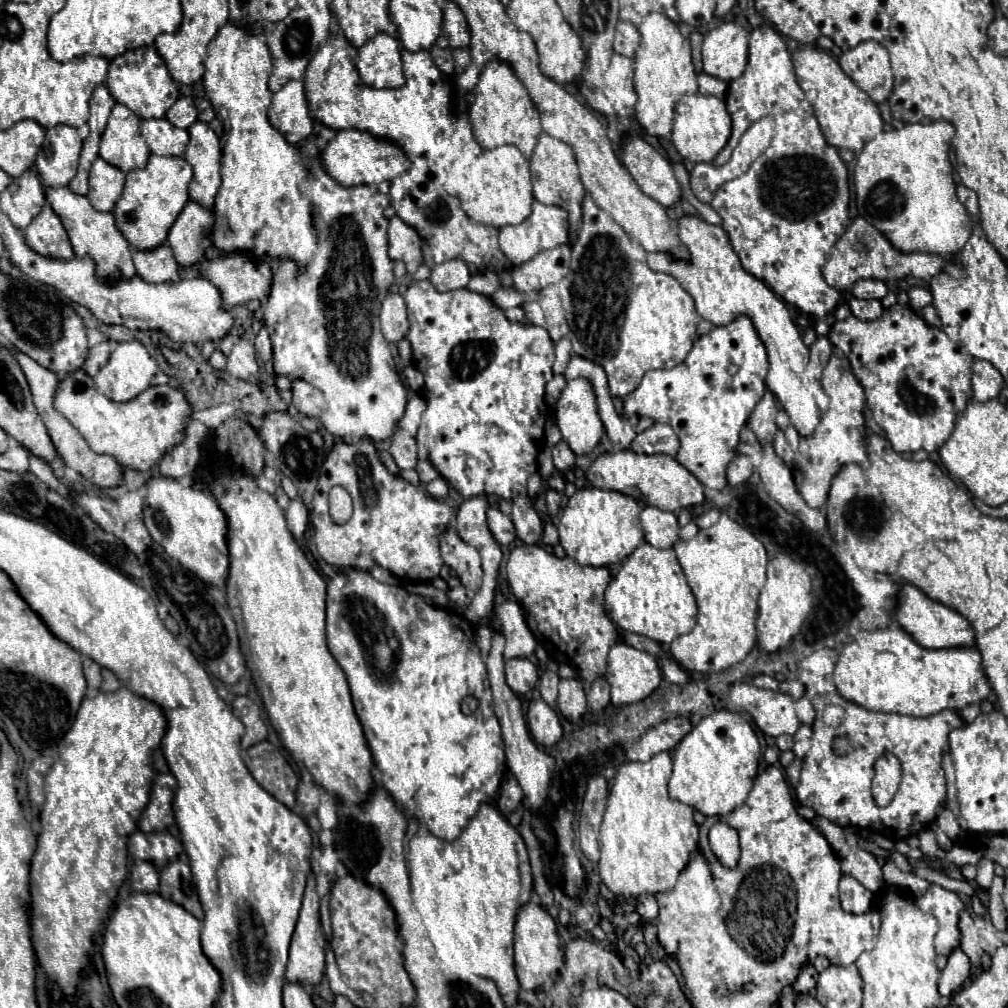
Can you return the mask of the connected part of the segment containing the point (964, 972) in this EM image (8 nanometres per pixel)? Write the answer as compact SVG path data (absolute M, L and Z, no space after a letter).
M954 950L948 956L948 964L940 974L940 984L938 984L940 994L942 996L952 996L954 992L958 992L970 976L970 968L972 968L970 960L960 950Z

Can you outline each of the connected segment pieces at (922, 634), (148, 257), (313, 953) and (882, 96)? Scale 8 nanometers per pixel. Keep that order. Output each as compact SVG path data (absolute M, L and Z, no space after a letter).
M904 584L900 590L896 618L898 618L900 626L924 648L960 648L960 646L974 644L974 630L964 616L960 616L952 608L946 608L946 606L930 600L926 594L922 594L918 588L914 588L910 584Z
M158 244L150 250L136 250L132 254L136 274L146 282L178 280L178 264L168 244Z
M308 876L304 896L302 896L300 916L298 916L296 930L294 930L292 944L290 944L290 958L288 958L288 964L286 964L286 978L290 982L316 984L322 978L324 946L326 946L326 940L324 940L324 934L322 934L322 926L320 926L320 898L316 894L316 880L314 880L314 876Z
M860 42L856 48L842 52L838 64L846 76L850 76L858 88L862 88L870 98L880 104L886 102L892 94L894 76L890 68L888 50L874 42Z

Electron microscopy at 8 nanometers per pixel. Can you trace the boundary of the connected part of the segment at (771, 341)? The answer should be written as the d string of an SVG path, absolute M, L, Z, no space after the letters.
M682 216L676 220L676 232L680 242L688 248L690 260L672 260L664 252L648 254L648 268L654 272L664 272L674 276L682 288L694 298L696 312L700 318L710 322L712 326L724 326L732 322L736 316L748 316L768 354L768 374L766 388L780 400L782 408L794 422L800 436L810 436L814 428L820 424L822 412L828 408L828 398L820 388L820 382L804 382L802 374L808 364L808 346L802 342L798 328L790 320L790 312L786 304L758 278L750 276L742 266L738 256L732 252L728 236L720 226L704 224L704 220L694 216Z

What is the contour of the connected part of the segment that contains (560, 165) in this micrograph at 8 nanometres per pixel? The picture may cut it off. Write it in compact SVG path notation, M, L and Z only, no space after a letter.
M542 134L536 142L536 148L530 156L530 172L532 172L532 184L534 184L534 198L542 204L554 204L568 212L568 220L572 226L570 238L576 238L576 230L582 218L582 198L584 198L584 186L580 182L580 170L574 160L572 148L550 134Z

